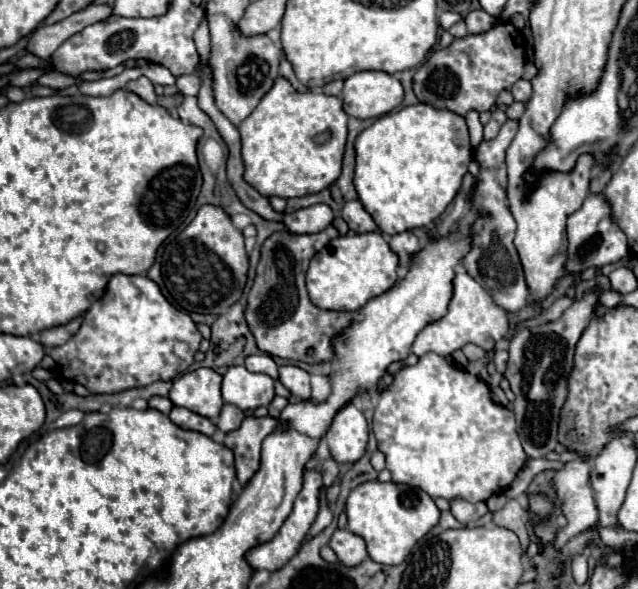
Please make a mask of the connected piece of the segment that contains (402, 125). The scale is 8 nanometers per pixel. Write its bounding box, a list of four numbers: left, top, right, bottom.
[356,103,472,235]

